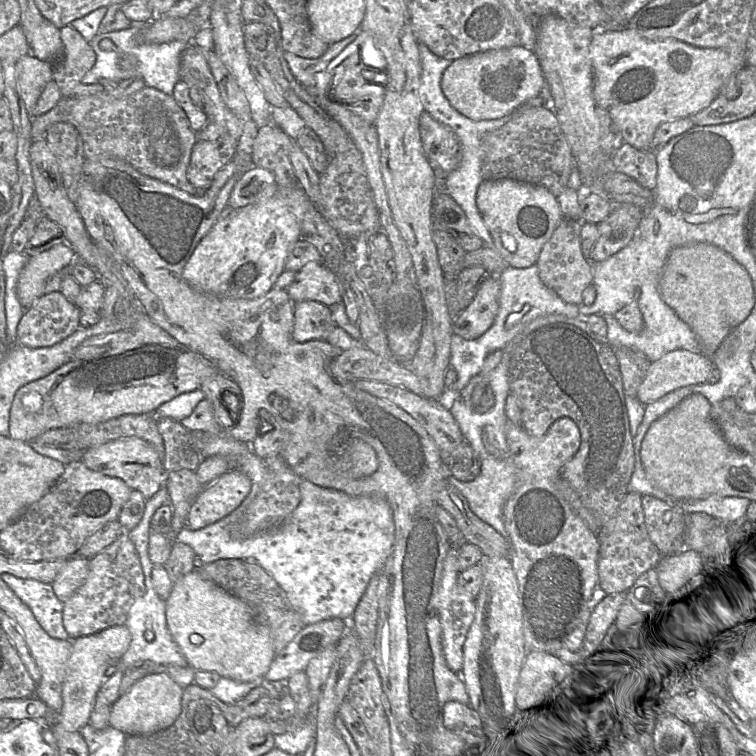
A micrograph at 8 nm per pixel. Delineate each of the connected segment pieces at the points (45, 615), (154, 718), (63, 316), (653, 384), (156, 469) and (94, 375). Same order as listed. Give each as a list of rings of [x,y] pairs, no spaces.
[[[2,574],[2,580],[26,604],[41,627],[52,638],[70,640],[63,625],[64,603],[53,591],[52,584],[34,579],[22,579],[11,574]]]
[[[167,672],[149,674],[112,704],[109,725],[125,735],[148,735],[163,730],[179,716],[183,691]]]
[[[60,292],[39,297],[24,314],[17,329],[17,343],[29,348],[53,346],[79,327],[80,309]]]
[[[671,351],[651,363],[637,399],[645,406],[680,387],[704,383],[713,367],[712,358],[701,352]]]
[[[136,436],[122,437],[99,446],[82,450],[82,461],[89,469],[123,480],[131,489],[140,491],[146,500],[166,484],[163,454],[150,443]]]
[[[145,309],[136,315],[129,338],[116,348],[88,359],[72,359],[38,380],[22,386],[15,394],[10,408],[9,437],[31,442],[51,429],[96,424],[125,414],[152,414],[164,402],[196,389],[208,377],[220,373],[205,356],[180,344],[170,333],[156,324]]]

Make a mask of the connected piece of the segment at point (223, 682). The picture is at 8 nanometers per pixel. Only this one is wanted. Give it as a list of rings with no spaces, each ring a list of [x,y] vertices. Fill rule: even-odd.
[[[221,677],[218,683],[209,691],[224,703],[235,704],[252,690],[259,687],[266,689],[273,696],[278,697],[278,690],[276,690],[274,684],[265,678],[258,678],[250,682],[241,682]]]

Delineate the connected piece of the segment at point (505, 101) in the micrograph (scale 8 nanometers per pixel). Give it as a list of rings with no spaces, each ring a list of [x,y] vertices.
[[[513,46],[491,49],[454,60],[444,71],[441,88],[453,108],[473,120],[504,117],[539,96],[546,80],[533,50]]]

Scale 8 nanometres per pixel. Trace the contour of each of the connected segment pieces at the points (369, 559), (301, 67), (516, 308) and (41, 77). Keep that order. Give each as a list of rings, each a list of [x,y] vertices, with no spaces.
[[[218,433],[204,440],[195,438],[195,448],[202,459],[223,456],[229,459],[233,468],[245,473],[251,480],[251,489],[243,502],[226,517],[197,530],[184,526],[176,535],[176,540],[190,546],[196,559],[196,569],[220,559],[242,559],[255,563],[268,571],[286,592],[293,607],[300,613],[305,625],[340,618],[349,620],[353,615],[370,579],[385,566],[395,542],[393,514],[387,500],[378,495],[352,496],[333,488],[322,487],[306,479],[300,485],[301,501],[292,514],[290,522],[277,532],[264,533],[249,538],[234,538],[232,527],[243,518],[250,503],[263,490],[269,480],[269,469],[248,443]]]
[[[359,30],[350,36],[331,44],[326,52],[318,58],[304,58],[290,52],[284,52],[284,58],[296,80],[306,89],[315,85],[316,74],[324,71],[328,65],[351,43],[359,34]]]
[[[536,263],[525,268],[507,267],[498,274],[498,277],[501,284],[500,302],[493,325],[477,339],[467,340],[456,334],[451,338],[450,367],[457,371],[458,379],[445,389],[442,396],[452,401],[452,404],[455,394],[458,394],[473,376],[480,374],[487,356],[508,347],[530,322],[550,314],[563,314],[569,318],[579,315],[578,306],[563,301],[544,285]]]
[[[27,54],[16,63],[15,75],[20,95],[32,120],[35,117],[33,110],[43,89],[53,80],[52,64]]]

